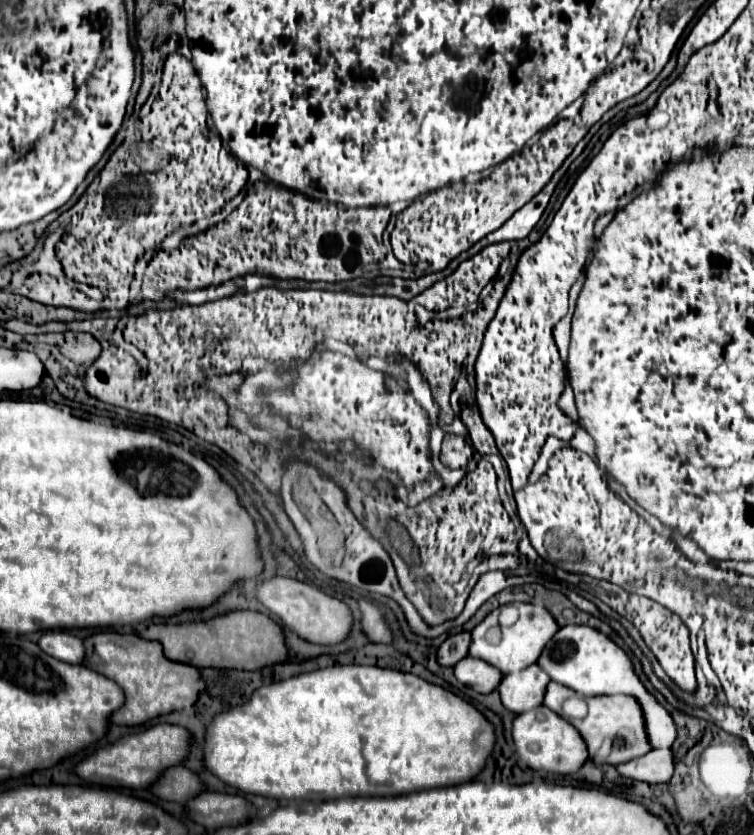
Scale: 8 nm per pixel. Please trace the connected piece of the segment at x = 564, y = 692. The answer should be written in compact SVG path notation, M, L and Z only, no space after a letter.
M551 681L551 683L547 685L547 693L545 693L543 705L549 707L551 711L559 713L559 711L561 711L561 703L563 703L567 697L569 697L569 689L563 687L563 685L559 685L559 683L553 683L553 681Z

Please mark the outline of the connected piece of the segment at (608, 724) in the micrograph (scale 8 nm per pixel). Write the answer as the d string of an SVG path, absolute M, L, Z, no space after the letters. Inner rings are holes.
M609 695L609 697L589 697L589 715L583 721L577 721L577 725L573 725L589 751L589 757L593 759L597 749L601 747L605 737L615 737L615 747L611 753L611 765L619 765L625 761L631 761L647 751L651 751L651 747L647 745L645 733L643 733L643 713L639 713L639 703L633 697L627 695Z

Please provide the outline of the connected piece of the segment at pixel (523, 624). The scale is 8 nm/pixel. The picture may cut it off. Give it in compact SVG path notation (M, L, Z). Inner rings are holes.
M517 603L519 609L519 619L511 627L501 627L499 625L499 609L491 611L473 631L471 631L471 645L469 645L469 657L481 659L501 671L501 675L521 671L529 667L531 663L537 661L543 645L557 633L557 623L555 619L539 605L529 605L529 603ZM493 629L497 629L497 637L491 637Z

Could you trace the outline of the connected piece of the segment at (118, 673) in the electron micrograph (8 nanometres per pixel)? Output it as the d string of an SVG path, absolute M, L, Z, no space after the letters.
M107 631L107 633L89 635L87 639L83 639L83 645L85 645L85 657L81 665L91 667L97 673L113 679L125 693L123 707L111 713L111 723L141 725L147 719L189 707L197 701L197 693L199 693L197 667L169 661L163 655L159 641L145 641L135 635L121 635Z

